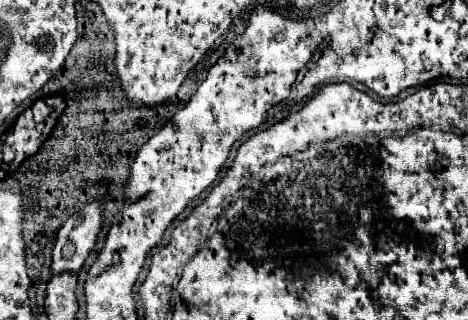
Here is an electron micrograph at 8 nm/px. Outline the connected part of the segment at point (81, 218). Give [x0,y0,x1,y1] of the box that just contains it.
[52,200,102,274]

